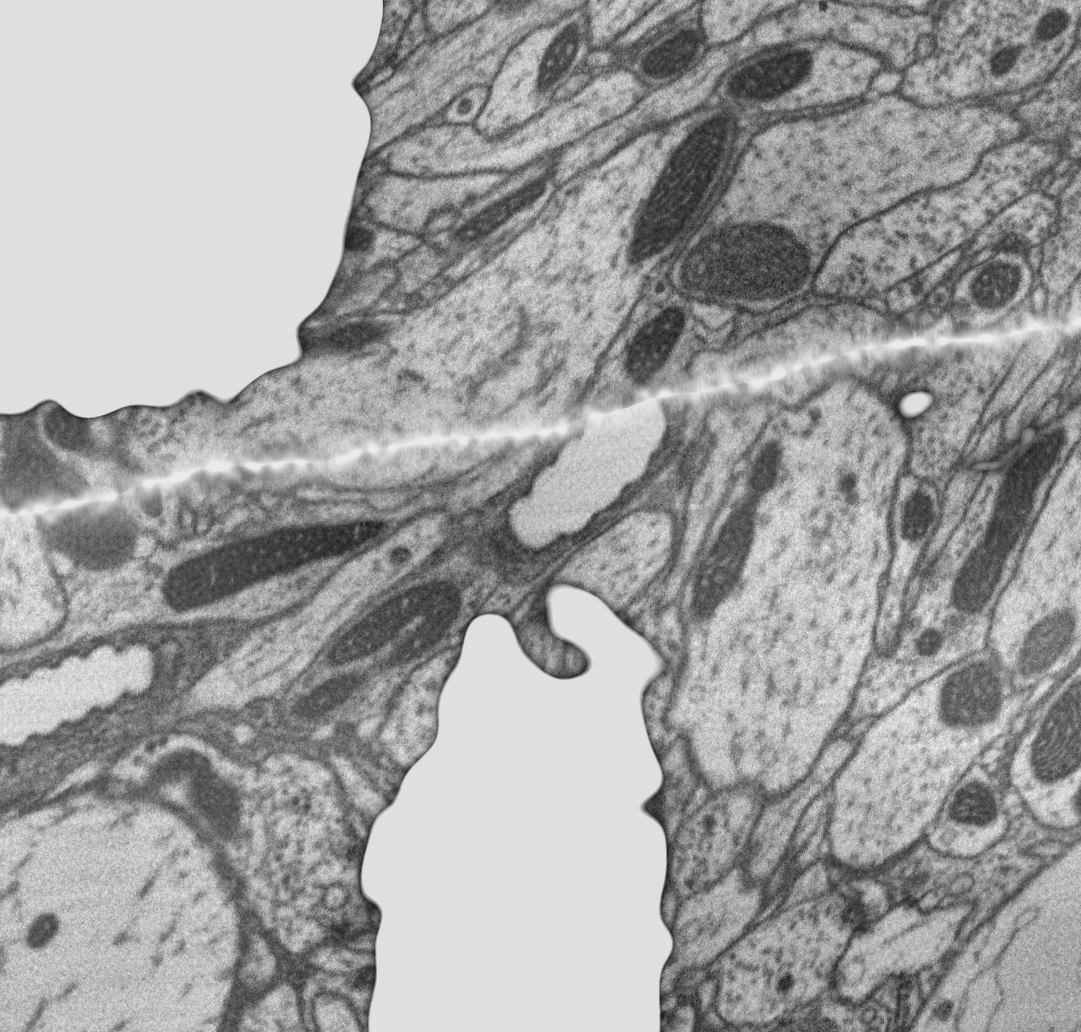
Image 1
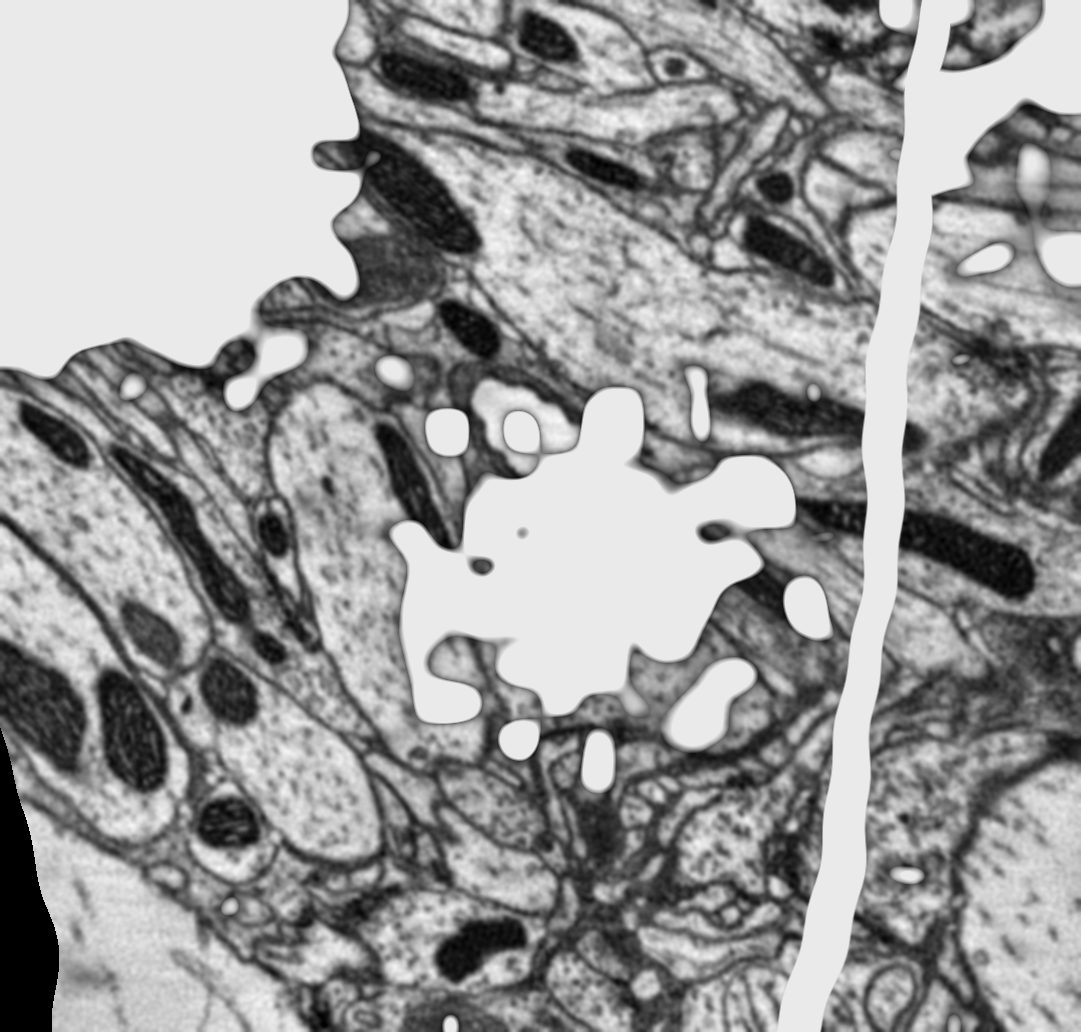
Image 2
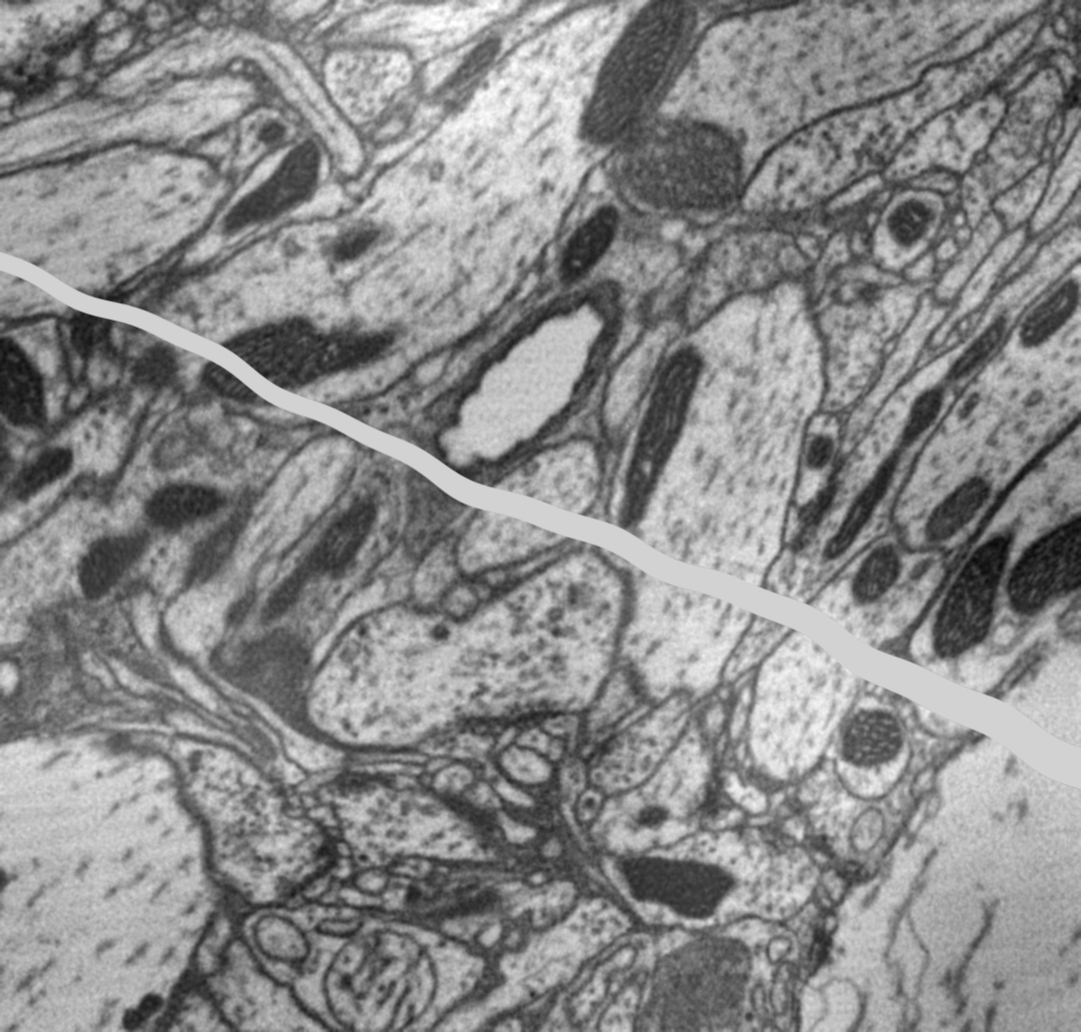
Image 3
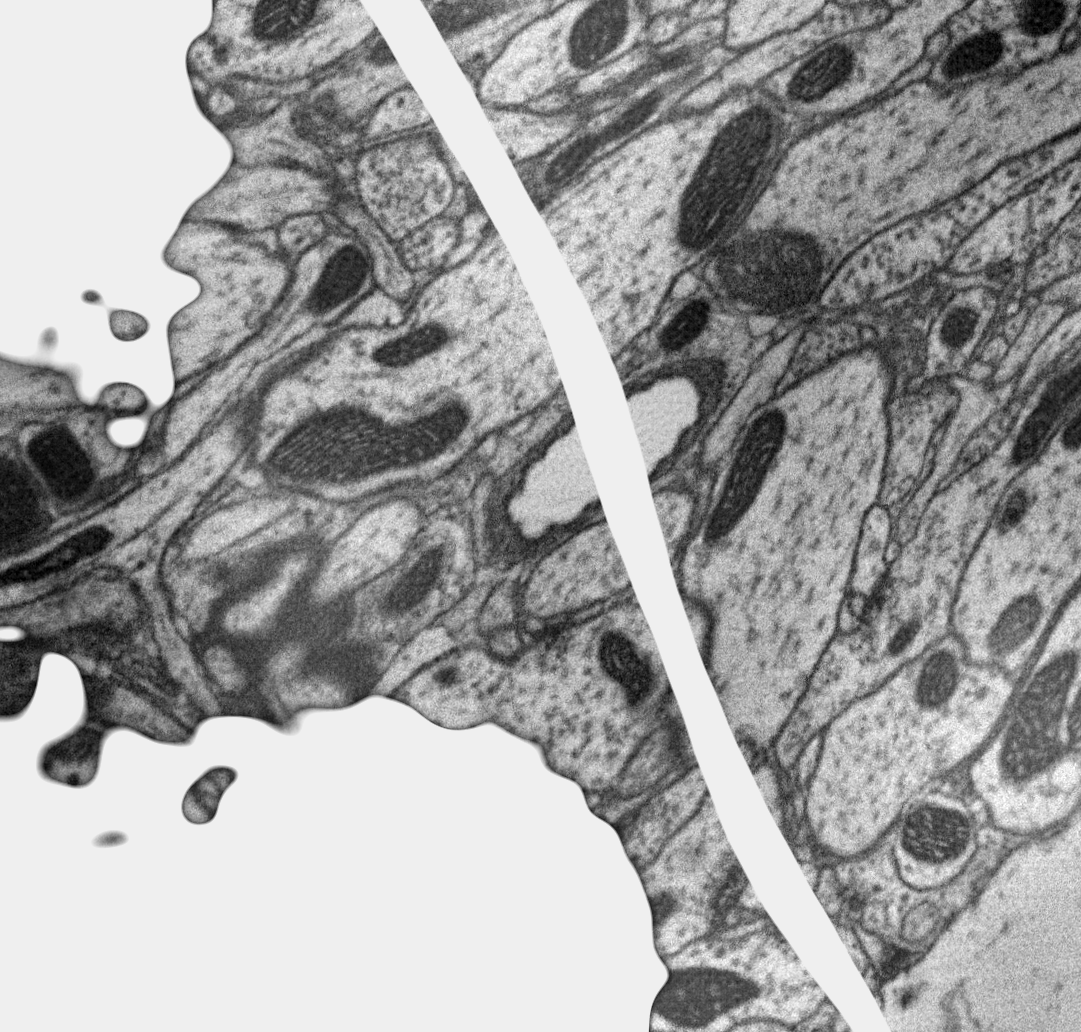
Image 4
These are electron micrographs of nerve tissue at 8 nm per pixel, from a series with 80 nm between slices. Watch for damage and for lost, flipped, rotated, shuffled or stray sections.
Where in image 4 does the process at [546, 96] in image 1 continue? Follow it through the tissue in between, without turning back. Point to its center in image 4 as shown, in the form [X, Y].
[584, 35]

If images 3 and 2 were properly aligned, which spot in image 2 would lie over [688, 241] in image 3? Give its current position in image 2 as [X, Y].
[363, 327]

